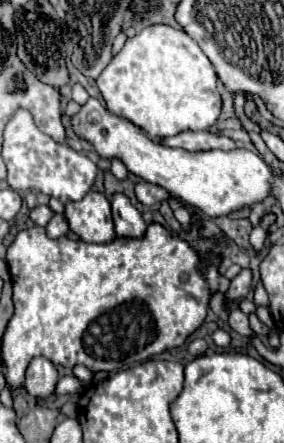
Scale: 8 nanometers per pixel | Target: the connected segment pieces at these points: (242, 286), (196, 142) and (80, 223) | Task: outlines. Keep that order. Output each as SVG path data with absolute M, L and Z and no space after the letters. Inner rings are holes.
M242 269L232 281L230 281L230 287L228 291L224 293L224 301L226 301L226 307L230 303L238 303L240 299L244 299L250 291L250 285L252 285L252 271L250 269Z
M184 131L184 133L178 133L174 137L164 137L160 139L160 145L166 145L166 147L180 147L180 149L186 149L186 151L210 151L210 149L234 149L234 141L224 137L224 135L212 135L210 131L200 131L200 133L194 133L194 131Z
M90 191L82 201L66 205L70 229L86 243L108 243L116 239L110 201L96 191Z

